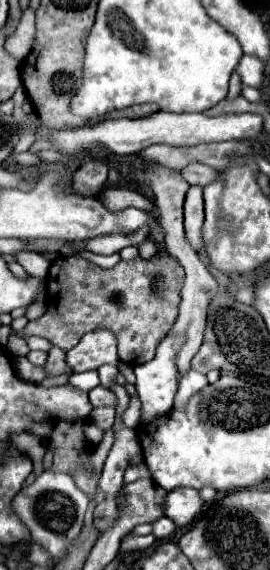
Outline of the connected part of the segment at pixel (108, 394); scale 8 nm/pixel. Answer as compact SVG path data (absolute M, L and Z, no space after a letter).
M96 386L90 390L90 402L94 404L94 407L101 406L118 406L118 400L116 394L104 386Z

